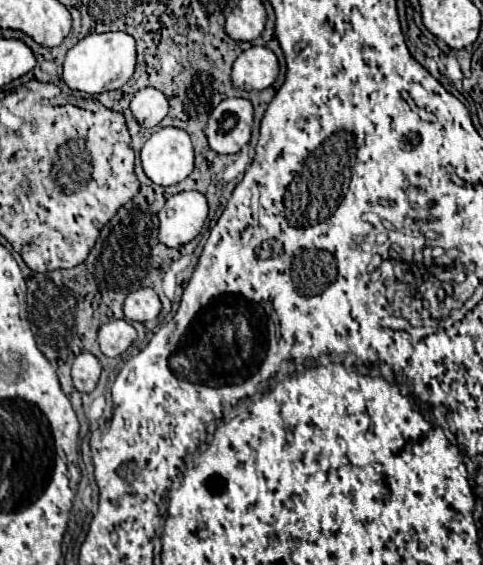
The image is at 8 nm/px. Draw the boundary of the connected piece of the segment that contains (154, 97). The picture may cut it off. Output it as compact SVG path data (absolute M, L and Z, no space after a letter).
M144 88L134 94L130 102L130 110L140 126L154 128L168 114L168 100L156 88Z

